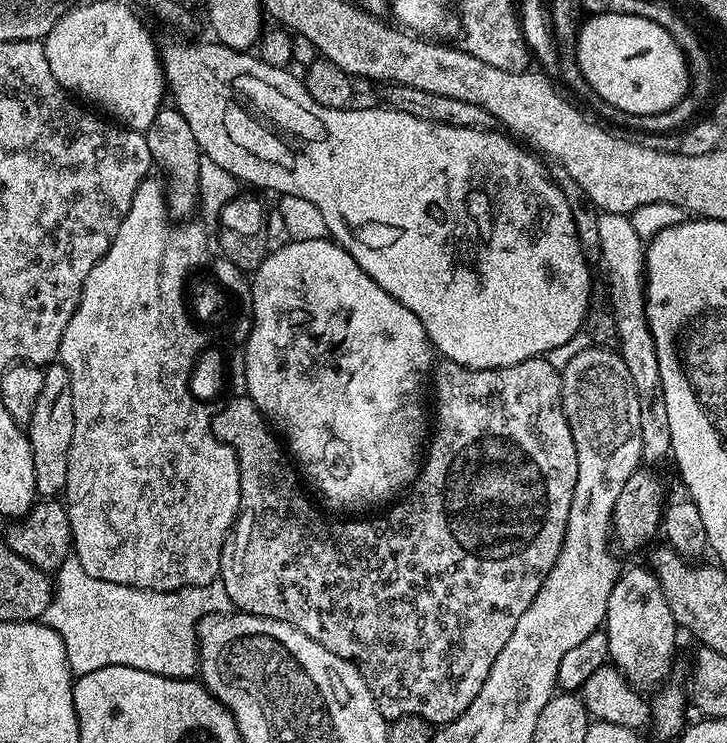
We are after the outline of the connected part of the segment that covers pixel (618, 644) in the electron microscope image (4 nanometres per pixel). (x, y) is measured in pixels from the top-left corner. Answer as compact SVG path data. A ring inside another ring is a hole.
M651 567L632 568L629 572L627 569L617 580L608 603L606 631L611 663L619 668L634 689L656 690L665 683L668 663L676 652L678 625Z

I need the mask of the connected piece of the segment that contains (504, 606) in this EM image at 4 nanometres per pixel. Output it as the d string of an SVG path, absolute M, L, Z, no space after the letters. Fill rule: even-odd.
M544 356L501 368L467 368L453 360L441 359L430 376L431 391L432 388L436 391L434 427L419 474L406 495L387 509L388 516L380 516L377 520L348 520L337 528L323 528L320 525L315 506L308 501L307 494L296 481L297 469L290 463L281 441L274 435L256 403L248 395L229 399L229 404L213 415L212 433L234 450L240 471L240 513L236 515L236 521L222 546L218 577L226 594L230 594L233 609L286 622L302 630L302 634L314 638L314 642L326 646L326 650L338 654L338 658L352 661L385 720L391 722L403 715L418 715L432 726L451 724L464 713L470 702L474 702L474 698L478 698L478 690L482 690L482 682L486 682L486 674L490 674L494 658L498 658L498 654L502 654L502 646L510 642L510 634L514 634L518 618L522 618L530 602L534 602L542 582L546 582L562 550L566 524L570 518L570 502L574 498L574 482L578 482L578 454L574 450L574 438L562 406L560 373L561 369L550 366Z

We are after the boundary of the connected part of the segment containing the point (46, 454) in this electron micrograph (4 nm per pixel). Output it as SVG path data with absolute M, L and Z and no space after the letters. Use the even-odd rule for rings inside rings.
M53 362L44 368L42 391L38 394L38 402L34 402L34 414L28 419L26 431L30 450L34 454L34 486L37 497L59 497L66 486L66 474L70 474L68 459L70 458L70 441L74 438L74 398L70 394L70 374L64 364Z

